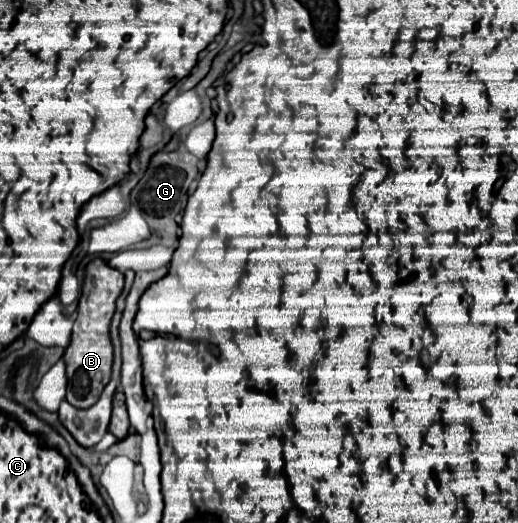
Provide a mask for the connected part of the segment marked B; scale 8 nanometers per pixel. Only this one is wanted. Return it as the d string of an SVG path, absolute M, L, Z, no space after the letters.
M94 259L86 267L86 277L82 283L82 297L78 301L78 317L74 321L72 343L64 353L66 373L68 373L68 395L66 401L76 409L86 409L98 401L102 389L112 377L114 349L110 341L110 321L116 311L116 299L124 289L124 275L108 267L102 259Z

